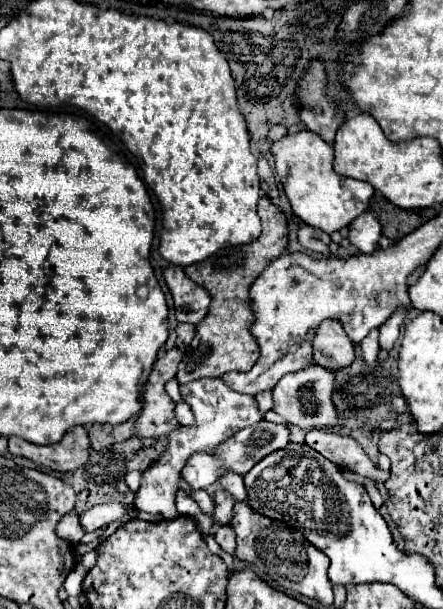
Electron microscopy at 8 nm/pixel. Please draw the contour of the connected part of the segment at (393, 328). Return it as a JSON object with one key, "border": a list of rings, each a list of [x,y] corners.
{"border":[[[398,311],[394,313],[382,327],[380,327],[380,347],[386,349],[386,351],[392,351],[398,335],[400,335],[400,325],[404,321],[406,313],[404,311]]]}

